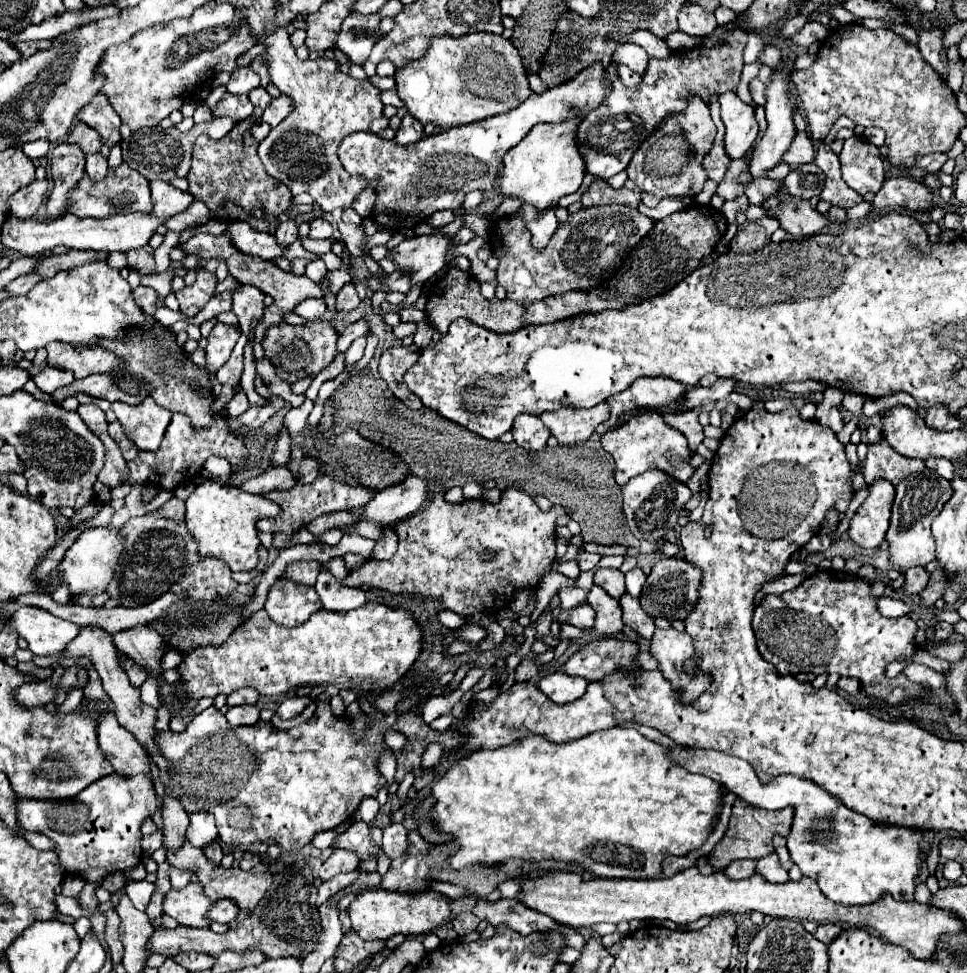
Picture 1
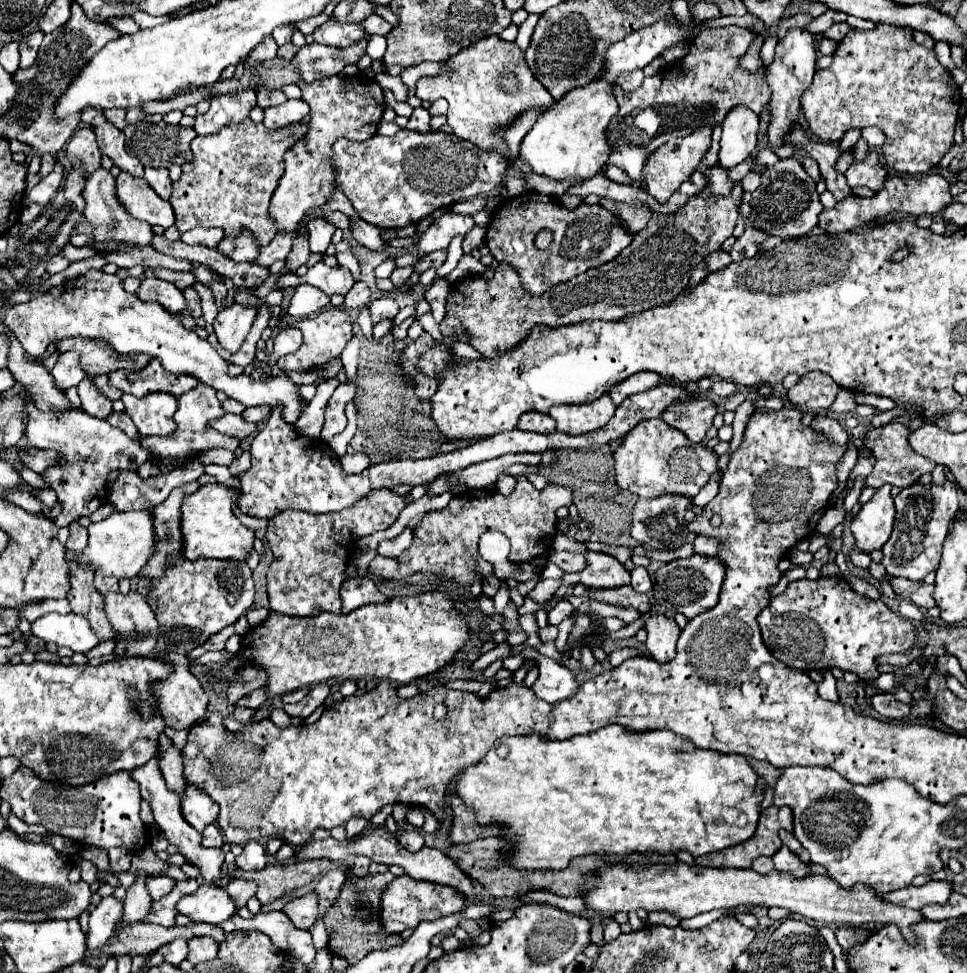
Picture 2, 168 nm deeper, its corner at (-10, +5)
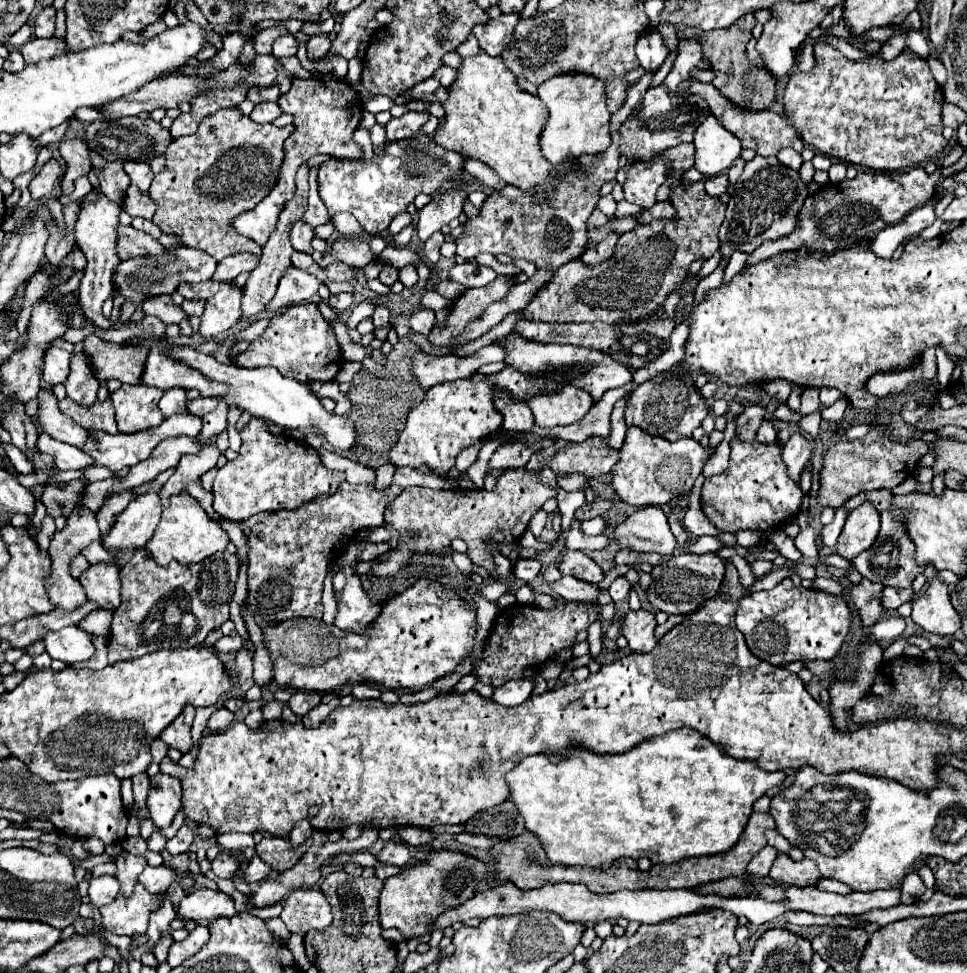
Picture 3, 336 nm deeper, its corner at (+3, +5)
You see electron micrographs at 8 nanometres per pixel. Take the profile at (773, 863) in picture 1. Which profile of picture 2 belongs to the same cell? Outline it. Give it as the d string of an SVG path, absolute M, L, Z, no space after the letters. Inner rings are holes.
M781 847L775 855L773 855L773 861L775 861L775 869L777 871L787 871L795 877L805 877L809 873L809 867L805 863L801 863L795 853L791 853L787 847Z

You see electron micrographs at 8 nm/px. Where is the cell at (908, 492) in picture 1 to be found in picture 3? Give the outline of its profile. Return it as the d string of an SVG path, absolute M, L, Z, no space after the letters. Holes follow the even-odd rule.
M886 509L880 517L882 525L880 525L880 533L874 541L874 545L870 549L866 549L864 553L860 553L852 565L854 569L880 585L888 585L894 589L906 589L912 585L914 577L924 573L924 569L920 565L916 565L914 561L914 543L910 541L910 537L906 537L906 529L902 529L902 521L898 521L898 511L896 509Z

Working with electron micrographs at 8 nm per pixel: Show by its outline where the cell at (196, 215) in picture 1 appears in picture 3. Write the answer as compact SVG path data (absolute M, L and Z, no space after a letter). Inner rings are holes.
M130 185L128 193L124 197L124 211L130 213L132 217L152 219L152 215L156 213L156 203L148 193L140 191L136 185Z

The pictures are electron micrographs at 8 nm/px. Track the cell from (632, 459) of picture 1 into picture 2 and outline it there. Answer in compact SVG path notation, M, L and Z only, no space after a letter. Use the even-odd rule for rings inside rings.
M645 419L635 425L635 429L631 429L627 437L623 437L613 457L617 485L645 499L663 493L695 497L699 489L709 481L709 477L719 471L717 455L709 447L691 443L679 429L667 425L663 419Z

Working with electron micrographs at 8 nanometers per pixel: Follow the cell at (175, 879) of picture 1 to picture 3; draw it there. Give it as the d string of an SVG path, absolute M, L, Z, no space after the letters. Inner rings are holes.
M136 881L134 891L128 897L118 893L110 905L100 907L102 925L116 935L144 935L148 929L148 917L156 905L156 897Z

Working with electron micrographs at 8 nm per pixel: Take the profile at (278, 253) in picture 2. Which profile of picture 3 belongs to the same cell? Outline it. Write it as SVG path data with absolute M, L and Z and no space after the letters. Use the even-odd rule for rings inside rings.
M240 253L240 255L228 257L226 261L218 263L218 267L216 267L214 275L212 275L212 281L232 281L240 273L254 269L254 265L258 265L258 257L248 255L248 253Z

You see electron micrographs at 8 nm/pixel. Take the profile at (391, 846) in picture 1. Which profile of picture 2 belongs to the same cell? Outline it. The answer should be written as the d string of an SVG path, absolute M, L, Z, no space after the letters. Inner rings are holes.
M401 831L401 833L399 833L399 843L401 843L407 851L415 853L417 849L423 847L423 837L421 837L419 831Z

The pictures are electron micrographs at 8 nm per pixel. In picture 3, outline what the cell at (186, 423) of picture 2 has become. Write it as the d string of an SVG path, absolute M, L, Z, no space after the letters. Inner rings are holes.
M168 389L164 391L160 399L160 411L164 415L174 415L174 413L186 413L186 393L182 389Z

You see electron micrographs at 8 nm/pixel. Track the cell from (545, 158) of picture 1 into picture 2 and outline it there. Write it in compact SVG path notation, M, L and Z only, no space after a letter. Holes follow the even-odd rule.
M593 81L585 87L575 87L565 93L553 109L545 111L537 119L521 143L521 157L533 173L553 181L577 179L583 183L601 171L611 149L607 145L605 129L611 117L617 115L617 101L611 89L613 87L605 81Z

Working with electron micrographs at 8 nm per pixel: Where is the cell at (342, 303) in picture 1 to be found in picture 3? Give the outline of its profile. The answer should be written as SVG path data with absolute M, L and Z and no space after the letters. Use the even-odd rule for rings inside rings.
M350 293L330 295L330 297L328 297L328 305L330 305L336 313L340 313L340 311L344 311L344 309L348 309L348 307L352 305L352 295L350 295Z

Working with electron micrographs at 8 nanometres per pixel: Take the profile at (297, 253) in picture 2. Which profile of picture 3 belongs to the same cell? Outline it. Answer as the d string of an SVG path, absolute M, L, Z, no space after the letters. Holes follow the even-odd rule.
M302 163L300 169L298 169L298 173L296 173L296 191L294 191L294 197L290 201L286 201L284 209L280 211L276 229L270 233L268 243L262 247L260 263L250 273L250 277L248 277L246 285L244 285L244 299L242 299L242 315L244 317L252 317L252 315L258 315L260 311L264 311L266 303L274 297L274 289L278 285L278 277L282 277L282 273L292 265L290 263L290 255L294 253L294 249L290 245L290 229L302 217L302 213L306 211L306 205L308 205L308 163Z

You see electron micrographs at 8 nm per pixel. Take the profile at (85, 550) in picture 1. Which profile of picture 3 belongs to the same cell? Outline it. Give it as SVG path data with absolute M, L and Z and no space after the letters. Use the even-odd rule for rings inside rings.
M148 491L132 499L126 511L118 515L106 539L102 539L102 545L114 551L132 551L144 547L160 521L160 513L162 505L158 493Z

